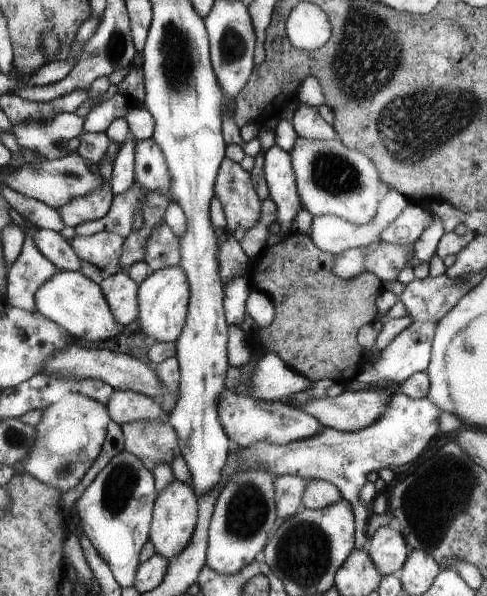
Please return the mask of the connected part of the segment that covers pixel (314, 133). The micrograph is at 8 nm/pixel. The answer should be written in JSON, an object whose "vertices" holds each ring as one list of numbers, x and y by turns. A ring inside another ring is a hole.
{"vertices":[[300,105,292,117,294,131,298,133,298,139,308,139,308,141,334,141,338,139,338,133,332,125,328,125,316,107,310,105]]}

